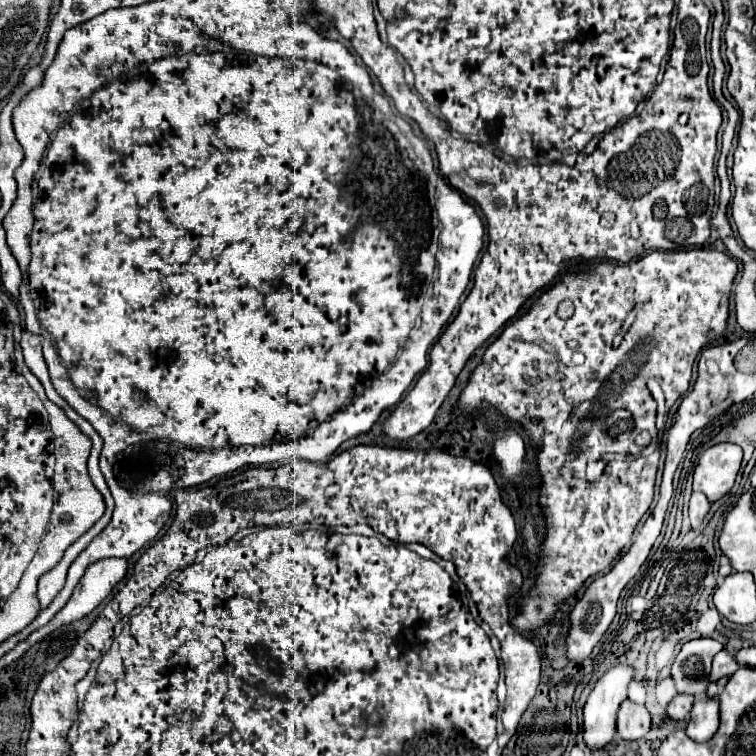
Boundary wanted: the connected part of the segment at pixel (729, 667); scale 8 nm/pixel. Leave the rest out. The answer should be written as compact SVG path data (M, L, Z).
M722 650L722 652L718 652L718 654L714 656L710 680L716 682L716 680L722 678L722 676L732 676L738 668L740 668L740 664L736 662L736 658L734 658L732 654L728 654L726 650Z

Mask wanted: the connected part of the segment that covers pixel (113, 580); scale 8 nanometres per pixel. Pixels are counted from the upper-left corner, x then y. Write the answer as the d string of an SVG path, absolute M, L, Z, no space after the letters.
M106 558L90 564L84 572L84 578L78 582L74 590L74 598L68 600L68 606L62 608L54 618L84 618L90 614L110 592L114 586L126 576L128 562L122 558Z

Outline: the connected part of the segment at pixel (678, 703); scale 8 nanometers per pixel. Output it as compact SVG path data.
M678 694L678 696L668 704L668 710L666 710L668 718L670 718L670 720L680 720L680 722L686 720L688 714L690 714L692 702L694 702L694 698L690 698L690 696L686 696L686 694Z

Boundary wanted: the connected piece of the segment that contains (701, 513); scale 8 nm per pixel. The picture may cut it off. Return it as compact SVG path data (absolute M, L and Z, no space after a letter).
M694 492L692 498L690 498L690 508L688 508L690 524L692 524L694 530L704 522L704 516L708 514L708 510L710 510L710 502L708 502L708 498L706 498L704 494Z

